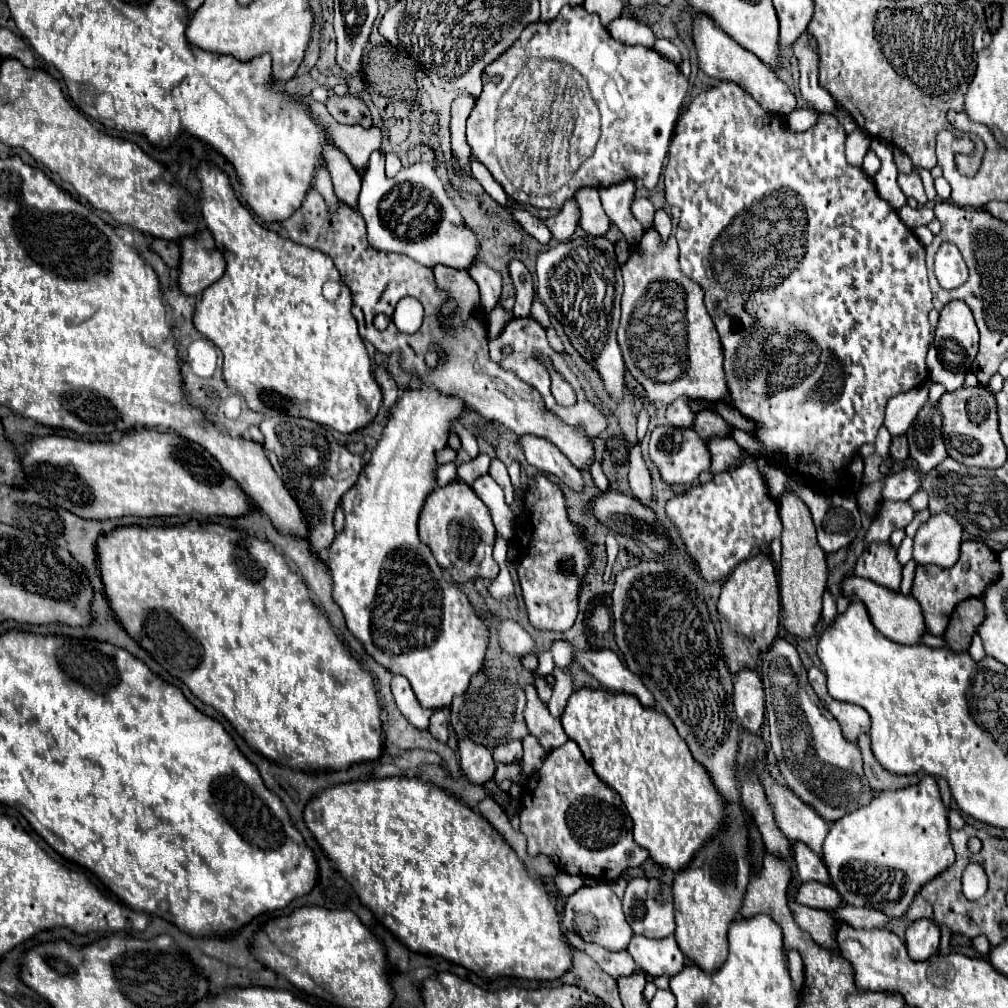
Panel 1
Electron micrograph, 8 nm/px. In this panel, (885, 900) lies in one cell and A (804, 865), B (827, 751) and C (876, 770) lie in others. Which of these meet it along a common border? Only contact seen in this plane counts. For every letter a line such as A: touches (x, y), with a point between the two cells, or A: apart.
A: touches (825, 868)
B: touches (855, 810)
C: touches (901, 788)

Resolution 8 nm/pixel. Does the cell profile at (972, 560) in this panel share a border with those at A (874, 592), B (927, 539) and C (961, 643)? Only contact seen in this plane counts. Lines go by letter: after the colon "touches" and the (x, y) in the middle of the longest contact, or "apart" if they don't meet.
A: touches (920, 610)
B: touches (942, 565)
C: touches (953, 610)

